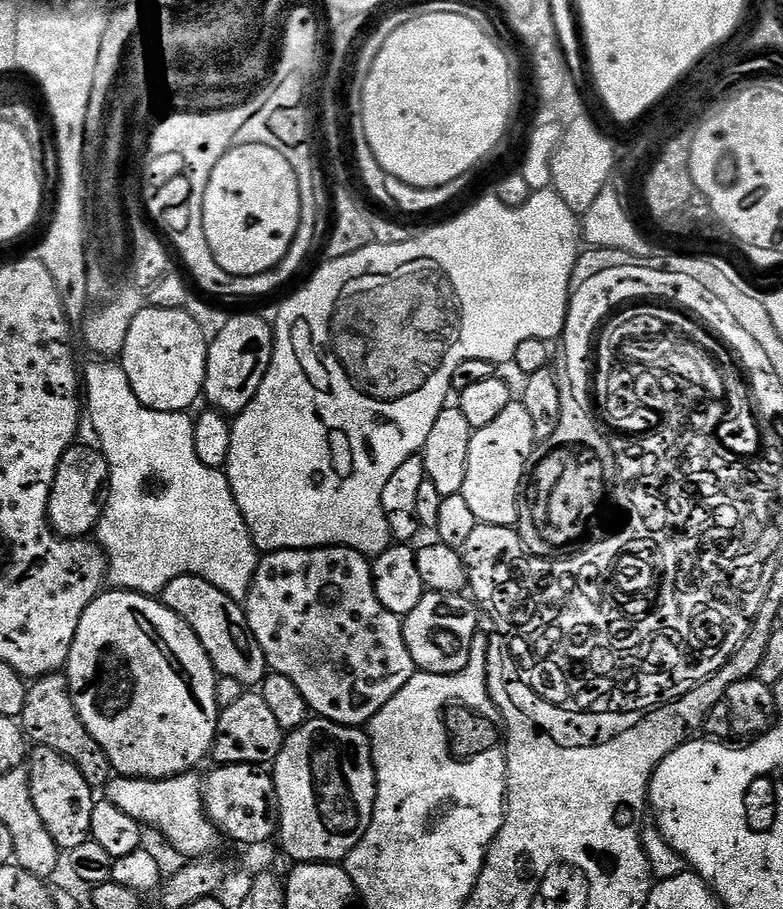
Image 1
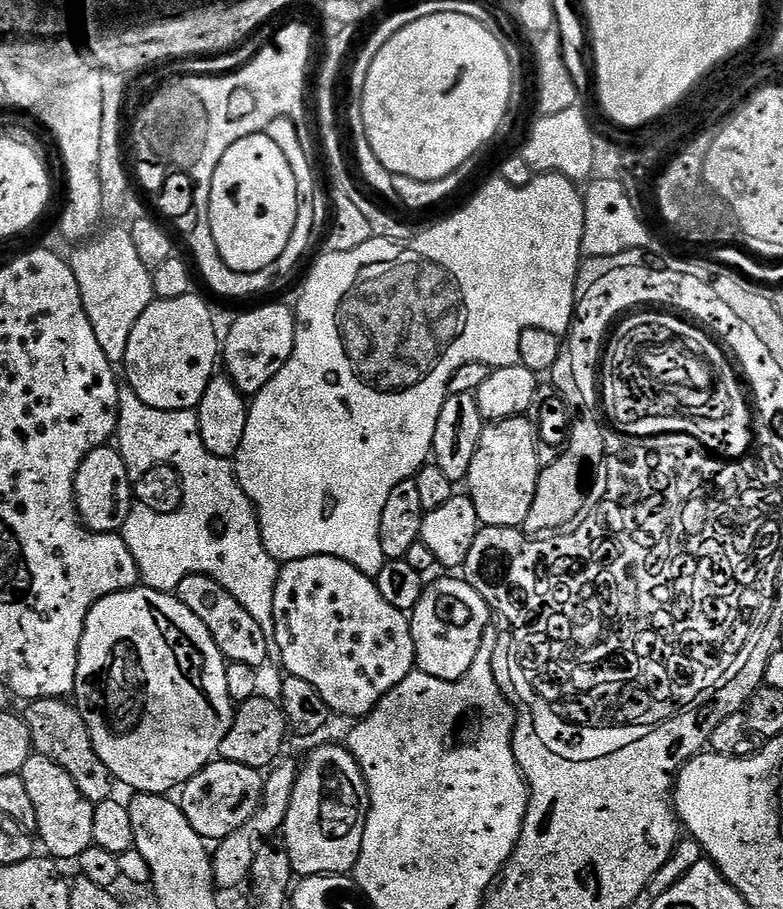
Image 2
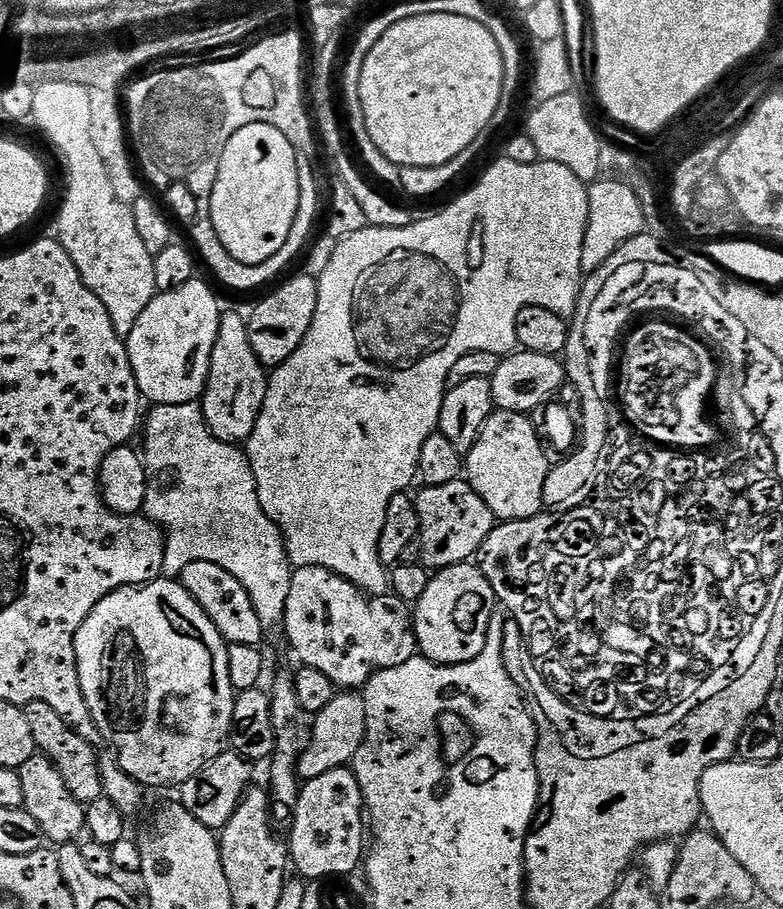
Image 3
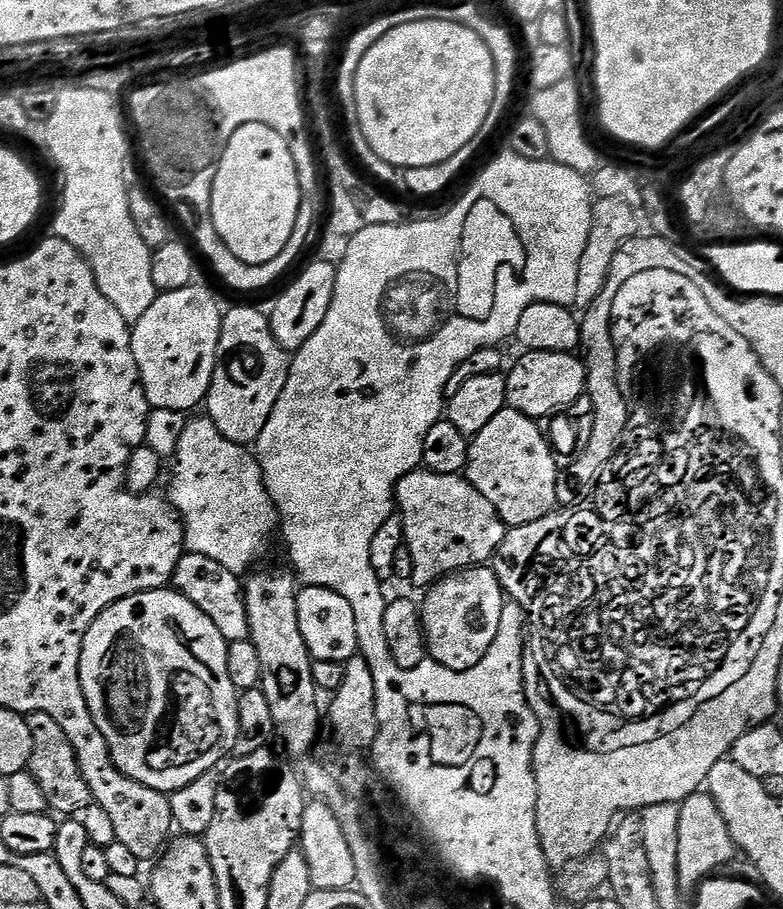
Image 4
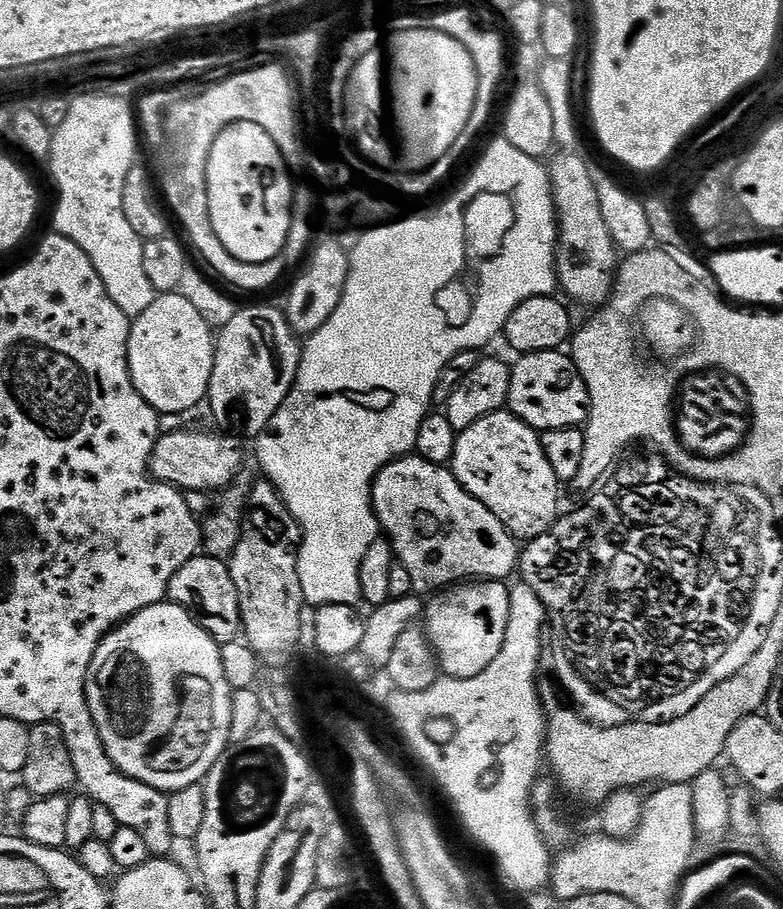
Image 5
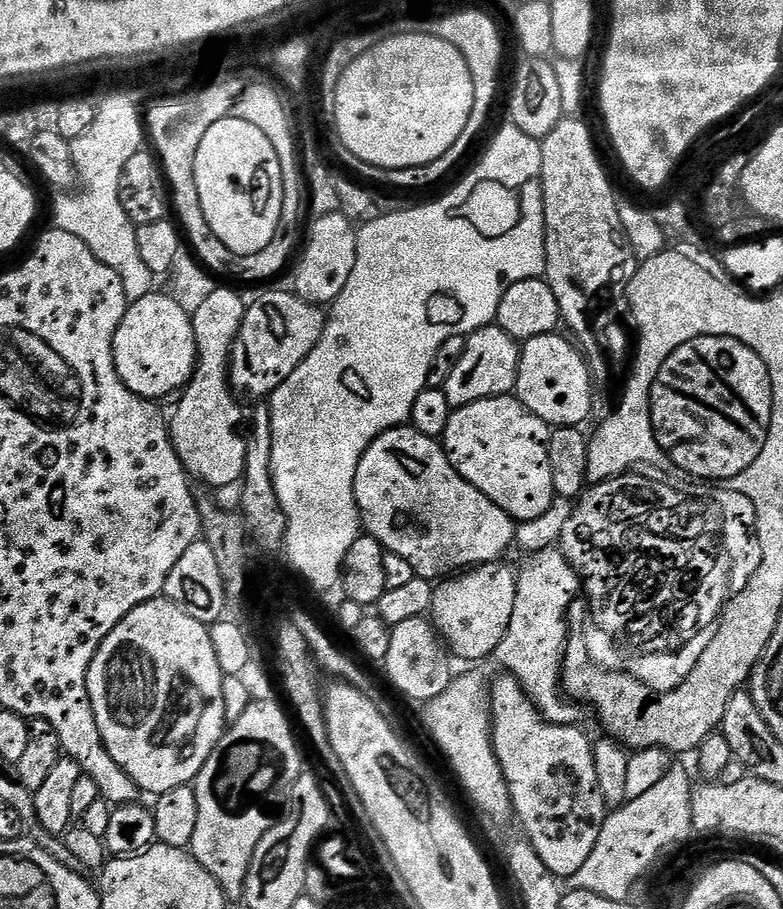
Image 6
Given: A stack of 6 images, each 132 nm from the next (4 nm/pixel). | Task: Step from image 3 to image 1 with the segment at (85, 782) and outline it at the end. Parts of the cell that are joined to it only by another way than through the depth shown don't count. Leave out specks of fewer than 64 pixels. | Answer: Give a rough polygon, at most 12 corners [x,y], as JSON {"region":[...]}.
{"region":[[58,671],[27,685],[18,718],[33,745],[50,746],[92,789],[114,776]]}

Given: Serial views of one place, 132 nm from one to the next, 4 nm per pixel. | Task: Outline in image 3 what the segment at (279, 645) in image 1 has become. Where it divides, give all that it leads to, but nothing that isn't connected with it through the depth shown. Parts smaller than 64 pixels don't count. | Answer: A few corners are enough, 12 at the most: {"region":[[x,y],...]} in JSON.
{"region":[[297,568],[282,632],[340,690],[403,668],[414,612]]}

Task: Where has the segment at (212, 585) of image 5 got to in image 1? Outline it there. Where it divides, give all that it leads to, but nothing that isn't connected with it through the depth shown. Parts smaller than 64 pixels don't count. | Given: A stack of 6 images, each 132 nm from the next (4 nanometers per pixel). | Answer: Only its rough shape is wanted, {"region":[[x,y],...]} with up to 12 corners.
{"region":[[197,576],[162,602],[198,634],[220,676],[259,686],[270,669],[241,601]]}

